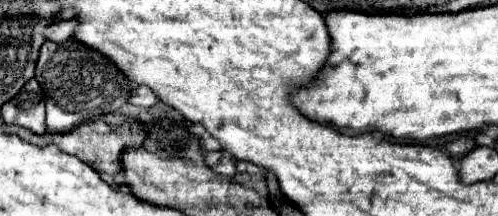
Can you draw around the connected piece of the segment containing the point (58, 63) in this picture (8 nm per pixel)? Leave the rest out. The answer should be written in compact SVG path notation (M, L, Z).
M76 39L64 43L46 41L42 45L36 65L36 81L46 95L46 127L52 133L74 129L92 117L112 113L124 107L132 93L132 81L108 57Z

